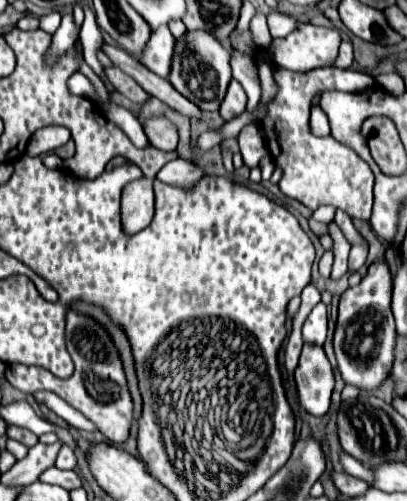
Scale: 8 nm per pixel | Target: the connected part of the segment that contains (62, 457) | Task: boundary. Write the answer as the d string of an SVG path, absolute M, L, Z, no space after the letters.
M70 446L60 448L60 454L56 458L56 468L60 468L60 470L74 470L76 468L76 454Z

